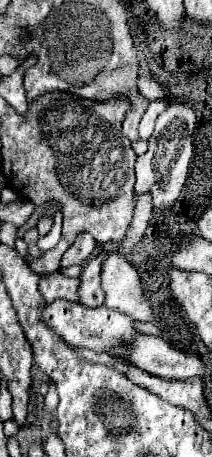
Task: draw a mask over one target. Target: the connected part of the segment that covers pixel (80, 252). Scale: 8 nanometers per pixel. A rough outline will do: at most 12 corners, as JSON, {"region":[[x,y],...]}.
{"region":[[77,236],[63,254],[61,268],[83,264],[95,252],[91,236]]}

